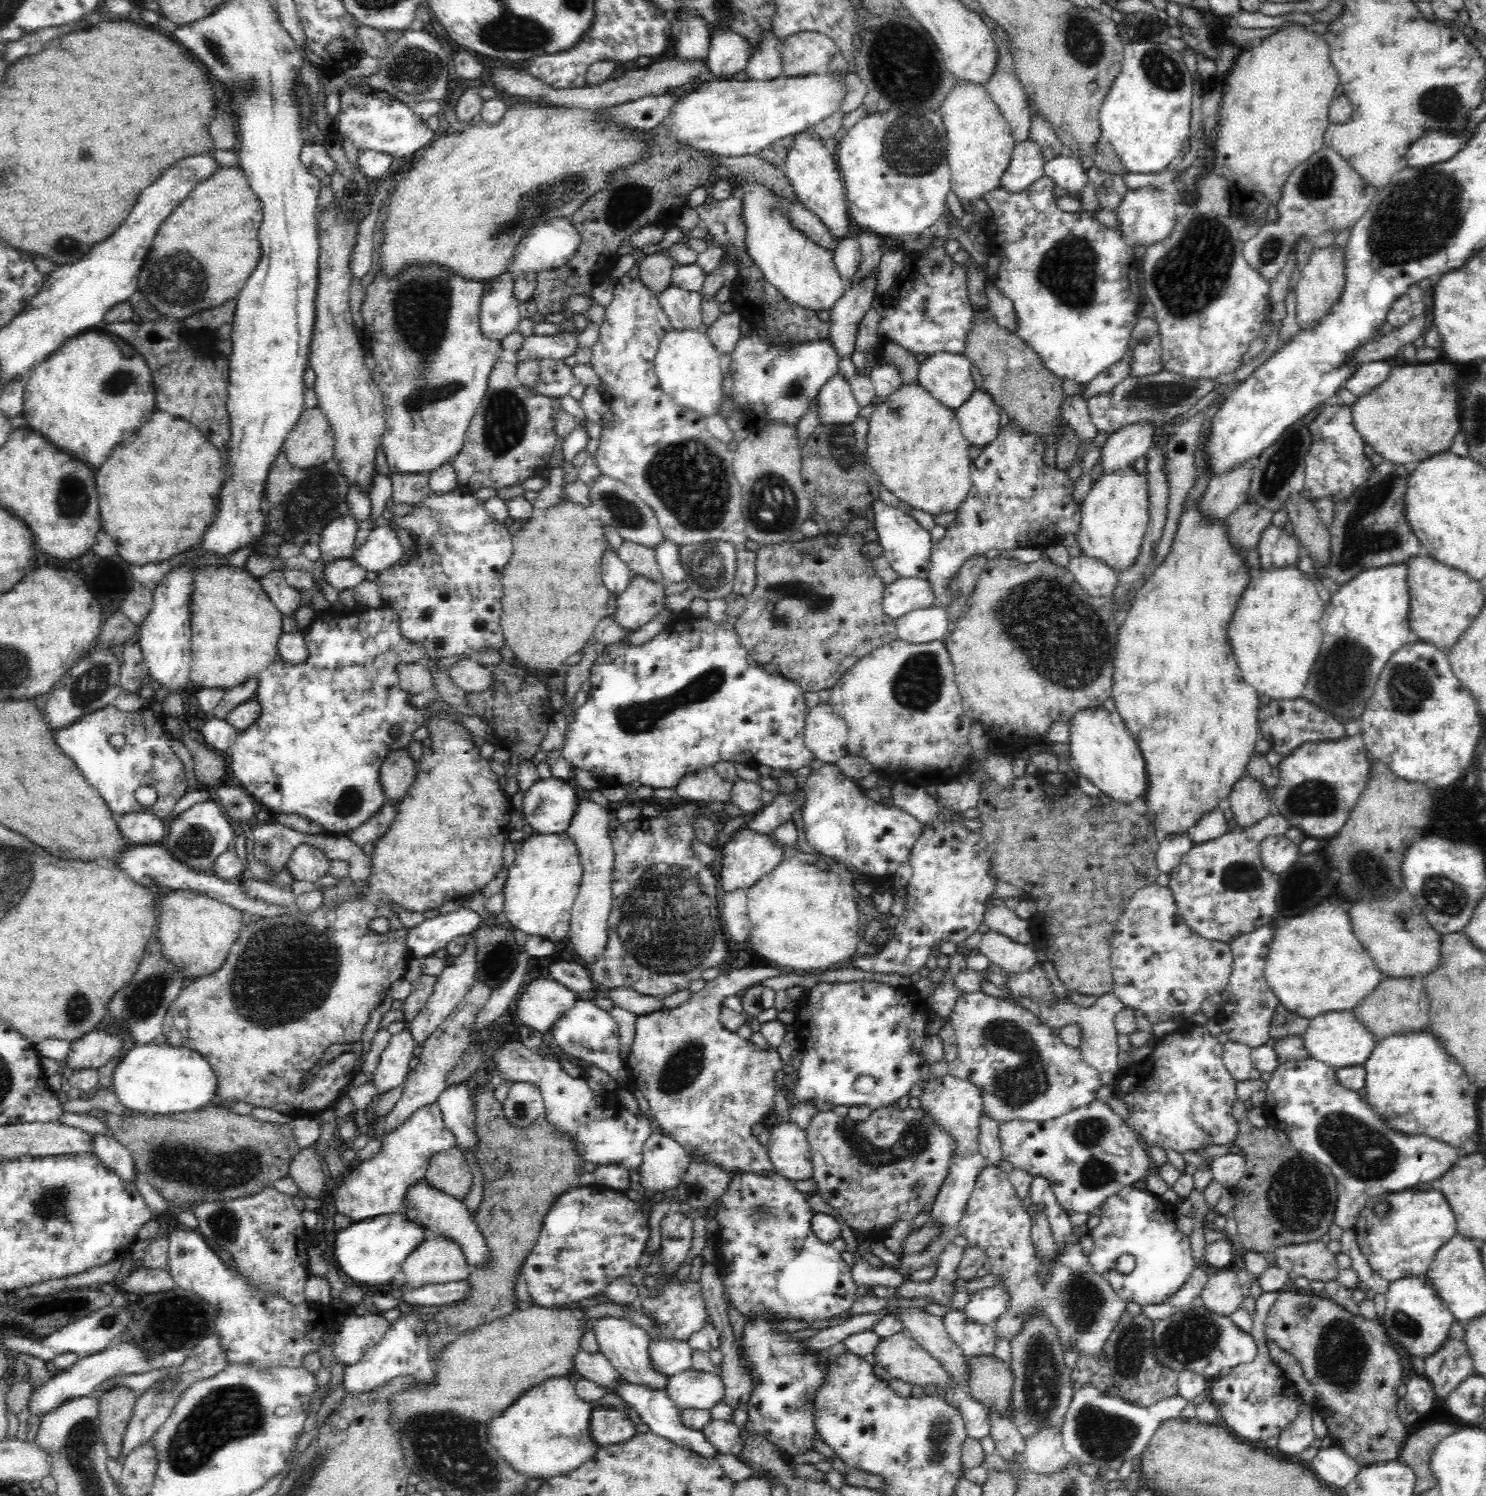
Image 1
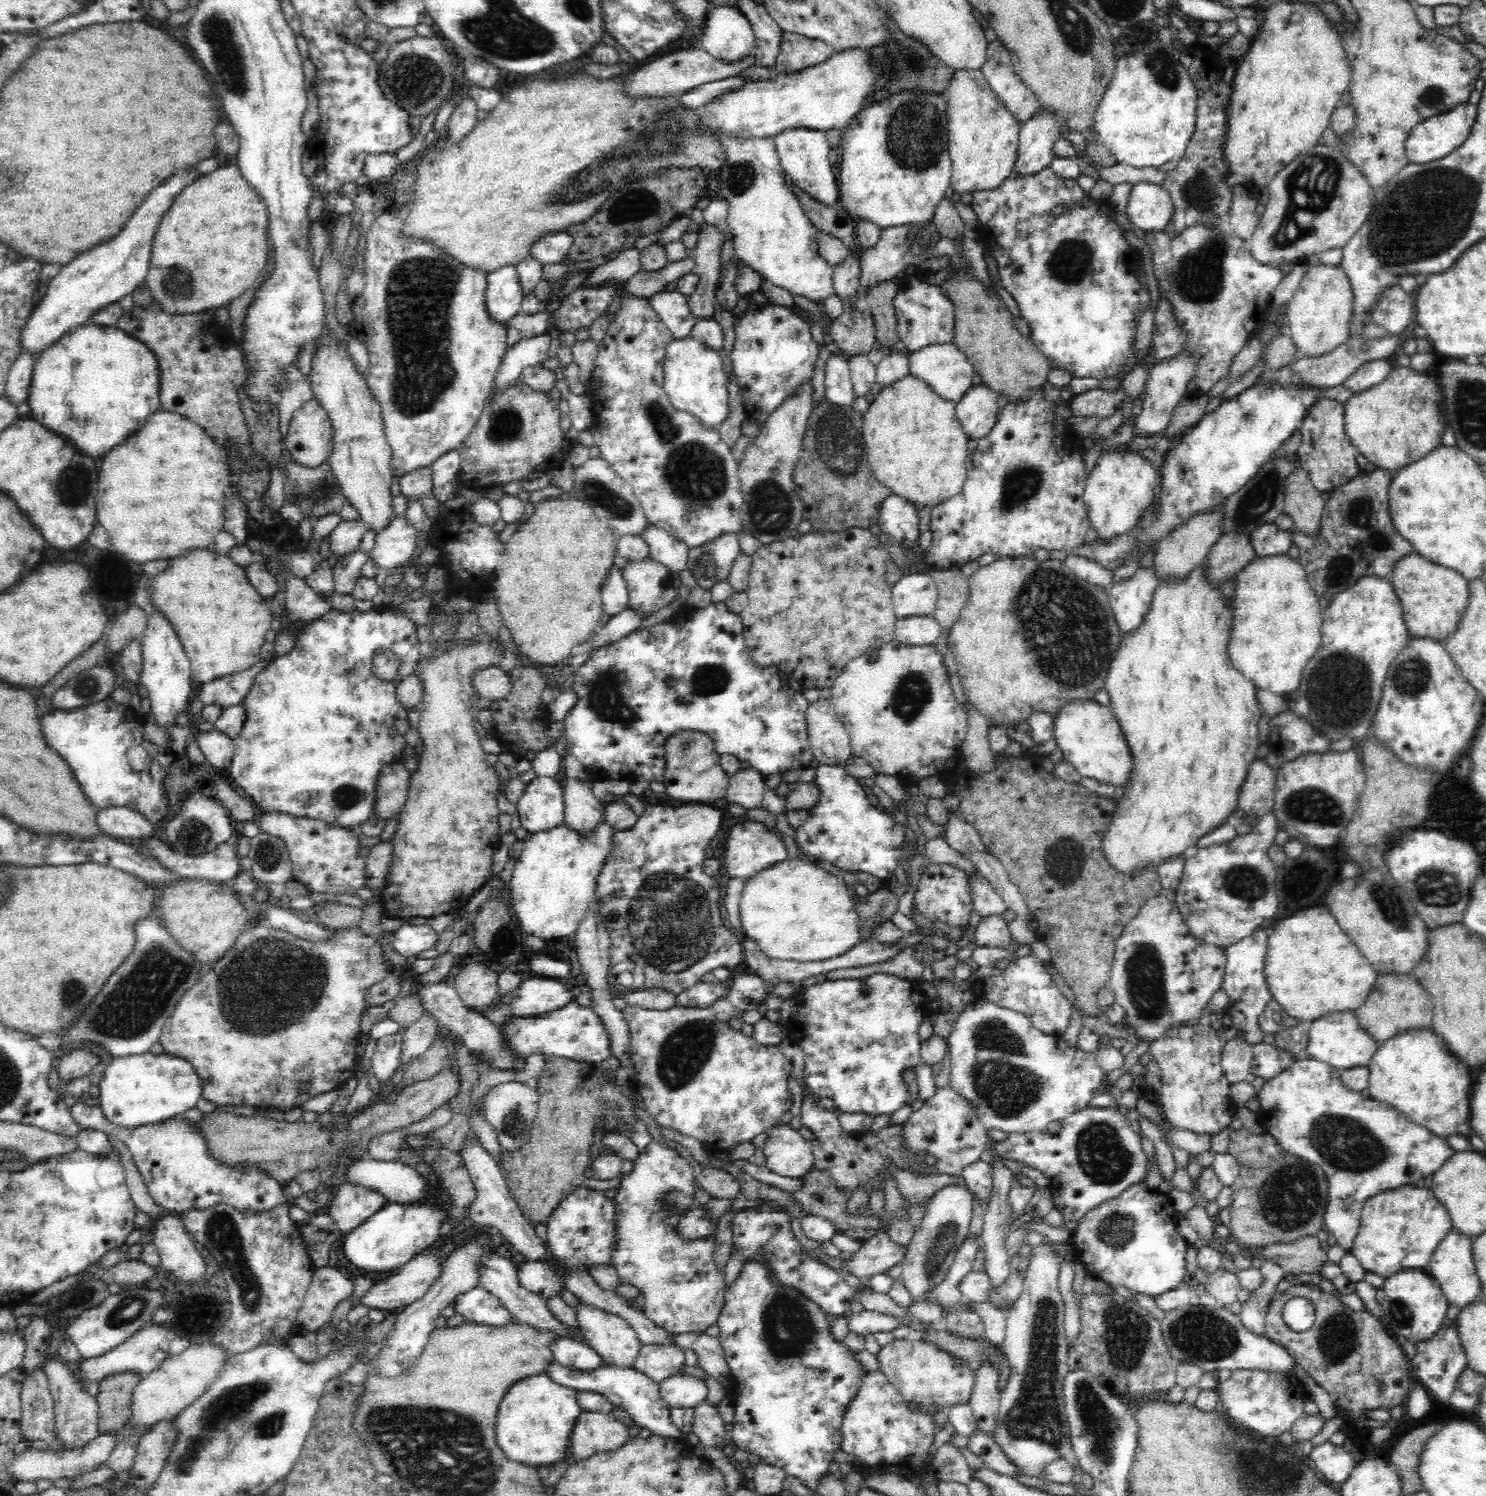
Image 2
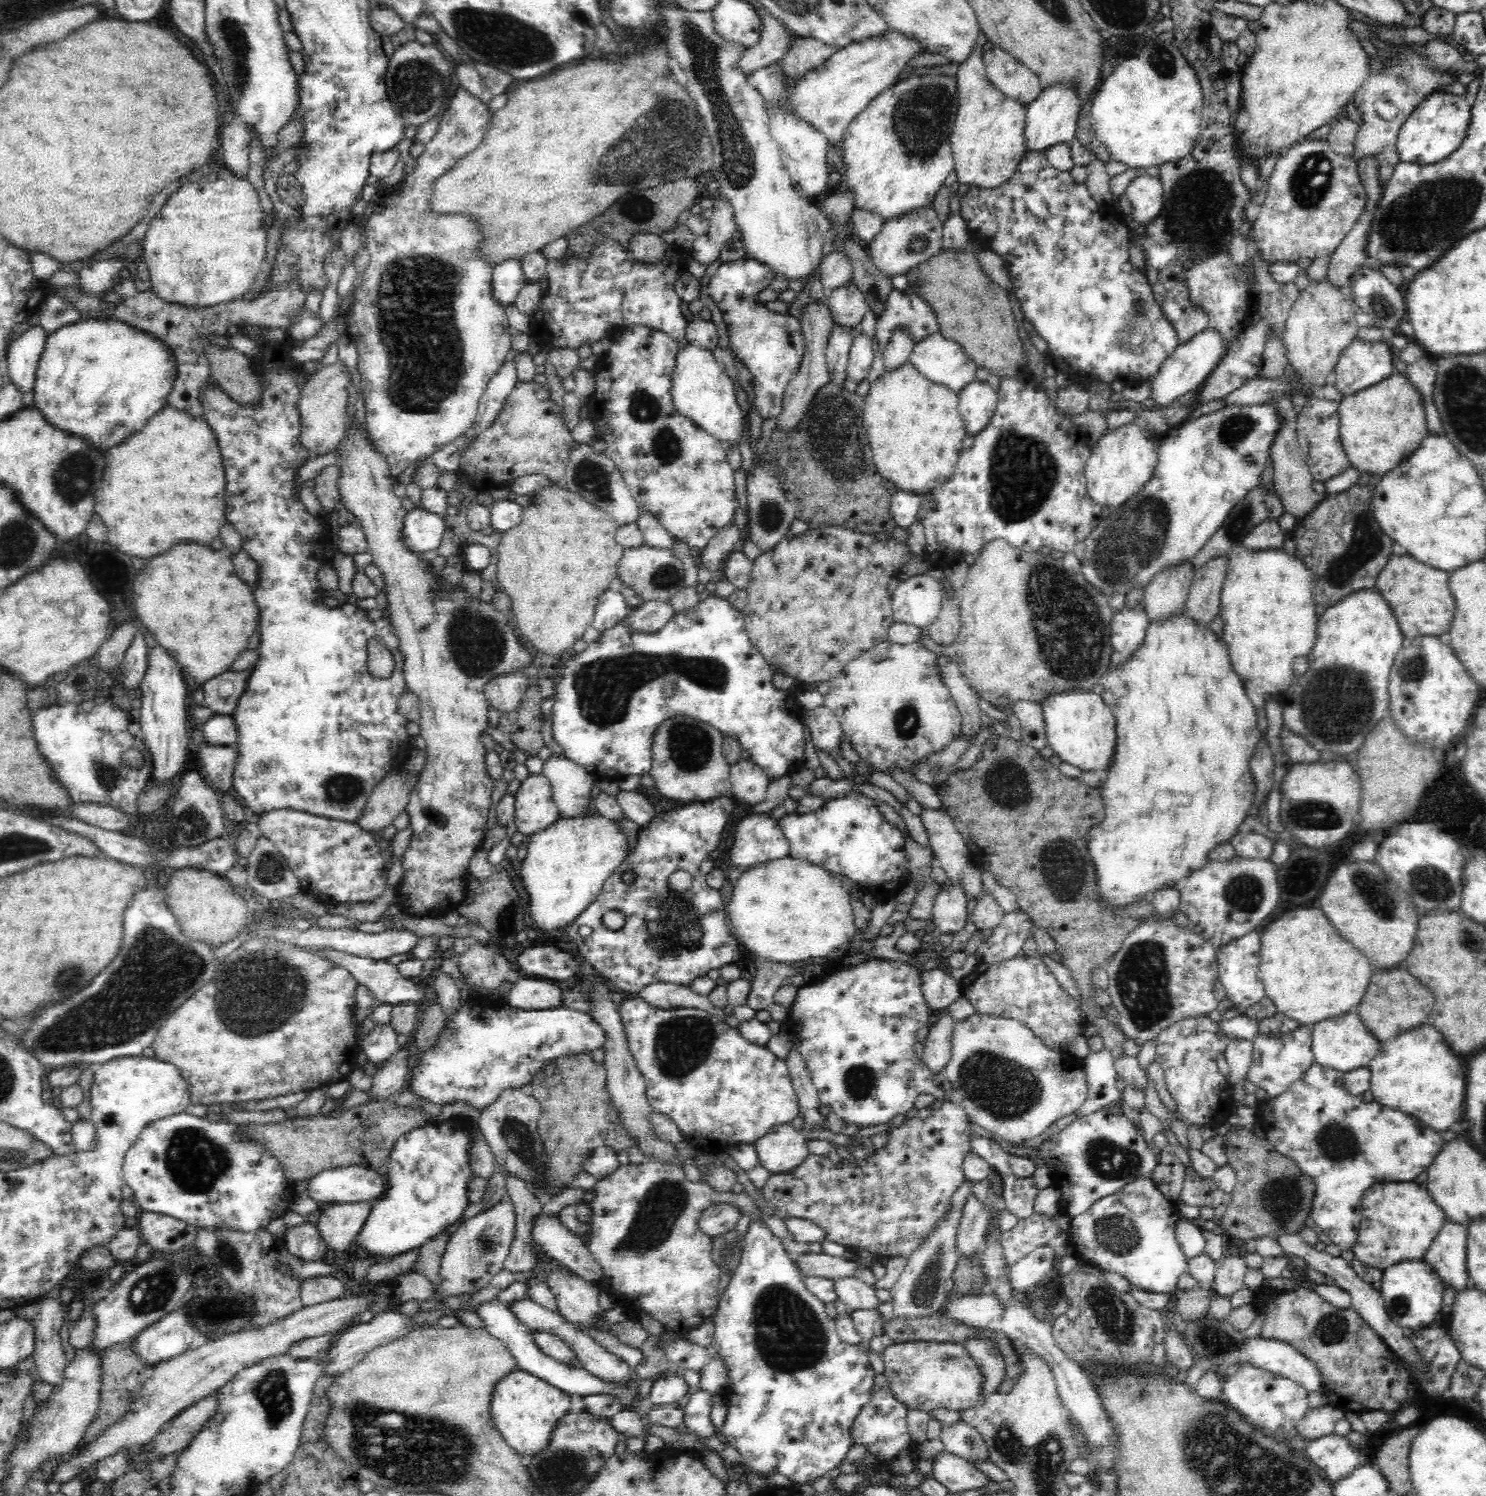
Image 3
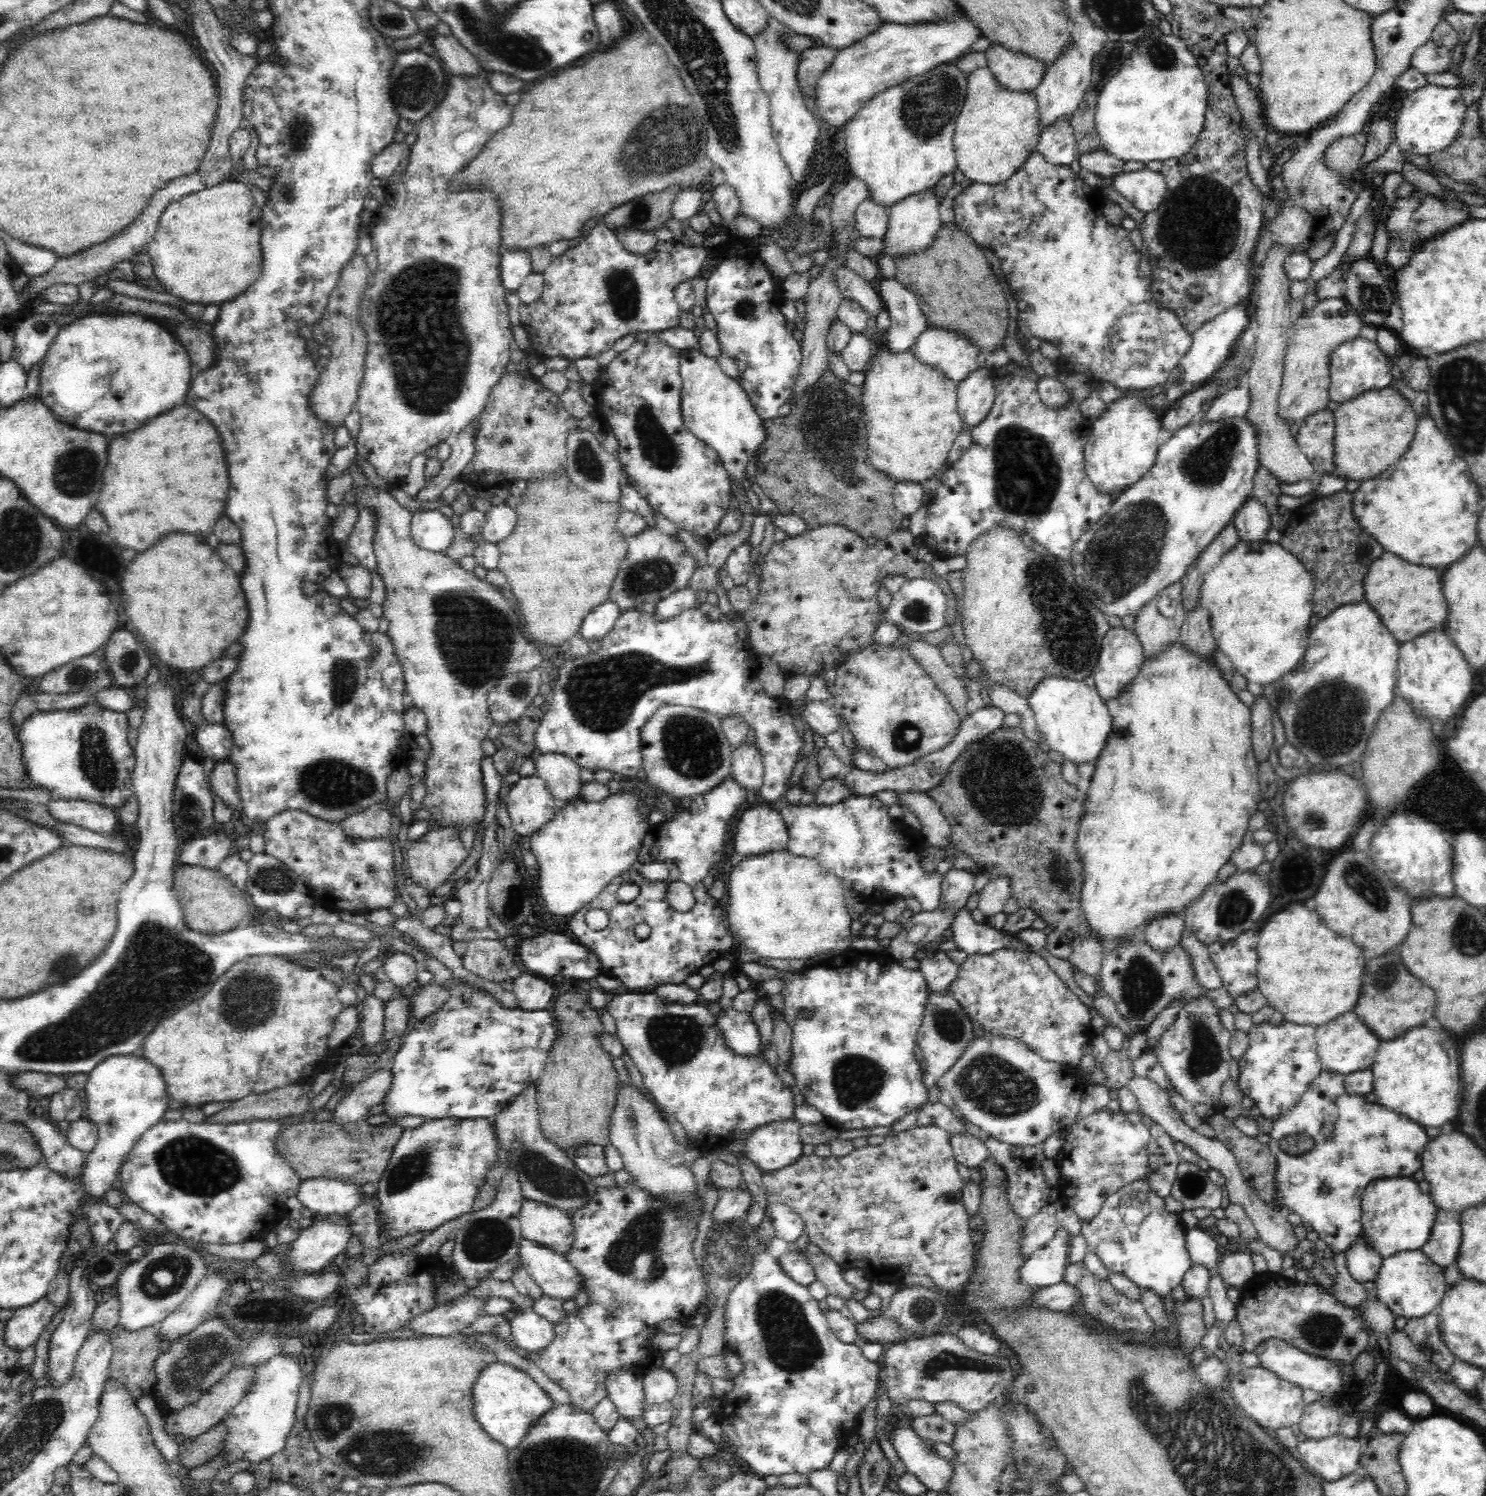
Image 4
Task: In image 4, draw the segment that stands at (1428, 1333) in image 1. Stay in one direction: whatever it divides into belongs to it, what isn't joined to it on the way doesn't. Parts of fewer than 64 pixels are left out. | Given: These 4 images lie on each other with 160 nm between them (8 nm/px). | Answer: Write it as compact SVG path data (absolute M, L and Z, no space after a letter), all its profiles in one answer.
M1420 1248L1412 1251L1399 1251L1387 1259L1382 1259L1376 1278L1376 1297L1396 1316L1420 1318L1437 1309L1440 1299L1446 1292L1447 1279L1443 1268L1437 1266Z

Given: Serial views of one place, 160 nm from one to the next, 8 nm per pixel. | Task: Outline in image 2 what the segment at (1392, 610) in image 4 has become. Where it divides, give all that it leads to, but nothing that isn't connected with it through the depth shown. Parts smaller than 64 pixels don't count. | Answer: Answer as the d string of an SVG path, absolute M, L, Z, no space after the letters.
M1412 552L1394 564L1391 574L1393 589L1399 598L1403 619L1412 638L1432 638L1444 643L1456 632L1469 600L1467 581L1456 569L1434 564Z

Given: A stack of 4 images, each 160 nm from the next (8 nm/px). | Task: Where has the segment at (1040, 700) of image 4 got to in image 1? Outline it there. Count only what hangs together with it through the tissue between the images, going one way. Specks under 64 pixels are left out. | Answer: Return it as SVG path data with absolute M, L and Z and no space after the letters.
M1103 706L1078 712L1068 722L1068 745L1072 764L1097 786L1100 795L1108 795L1114 802L1143 799L1148 787L1144 757L1136 737L1125 728L1117 712L1109 712Z

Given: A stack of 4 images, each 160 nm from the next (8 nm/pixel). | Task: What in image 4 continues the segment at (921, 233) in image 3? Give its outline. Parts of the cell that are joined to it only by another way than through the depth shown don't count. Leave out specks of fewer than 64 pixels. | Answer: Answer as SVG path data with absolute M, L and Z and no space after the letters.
M926 188L922 192L916 192L906 199L900 200L888 208L889 221L886 236L884 236L884 248L881 252L886 256L897 256L924 251L935 238L935 233L941 228L939 215L939 198L933 188Z

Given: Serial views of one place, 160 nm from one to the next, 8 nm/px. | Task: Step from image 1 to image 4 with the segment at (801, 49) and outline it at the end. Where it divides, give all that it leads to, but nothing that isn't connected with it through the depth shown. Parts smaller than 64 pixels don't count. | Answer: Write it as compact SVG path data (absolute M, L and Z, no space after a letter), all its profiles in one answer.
M816 46L800 53L797 66L797 79L802 94L807 98L812 96L813 86L830 65L833 64L837 49L826 46Z

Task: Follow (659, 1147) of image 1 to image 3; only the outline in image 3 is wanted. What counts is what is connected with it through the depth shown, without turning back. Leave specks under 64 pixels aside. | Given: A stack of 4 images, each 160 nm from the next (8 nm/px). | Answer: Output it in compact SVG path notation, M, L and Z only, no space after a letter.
M644 1159L638 1165L619 1165L610 1175L598 1179L593 1191L596 1193L588 1218L587 1231L581 1239L584 1246L594 1257L602 1269L602 1276L598 1278L599 1292L612 1294L618 1299L618 1304L631 1313L629 1319L636 1319L641 1312L650 1316L668 1330L676 1334L688 1334L692 1328L700 1326L712 1319L718 1306L718 1280L722 1275L720 1267L712 1261L710 1252L710 1238L699 1229L698 1219L703 1212L714 1204L728 1204L738 1207L741 1214L748 1218L761 1218L767 1227L780 1238L786 1251L791 1256L808 1252L805 1242L793 1241L786 1230L782 1216L764 1216L755 1202L746 1193L734 1194L716 1192L704 1181L690 1181L684 1177L684 1170L680 1164L660 1163L661 1160Z

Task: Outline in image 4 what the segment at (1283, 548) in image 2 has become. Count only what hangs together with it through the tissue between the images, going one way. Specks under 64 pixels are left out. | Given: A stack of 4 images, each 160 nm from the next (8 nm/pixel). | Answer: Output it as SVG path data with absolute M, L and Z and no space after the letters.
M1249 495L1231 520L1239 540L1248 542L1263 541L1270 524L1267 506Z

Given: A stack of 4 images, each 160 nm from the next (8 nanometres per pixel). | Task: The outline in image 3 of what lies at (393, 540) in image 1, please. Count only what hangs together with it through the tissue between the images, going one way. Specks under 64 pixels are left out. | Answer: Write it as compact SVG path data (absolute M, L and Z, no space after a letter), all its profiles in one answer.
M423 508L412 509L407 511L403 522L403 543L412 552L420 554L437 549L446 527L441 515Z

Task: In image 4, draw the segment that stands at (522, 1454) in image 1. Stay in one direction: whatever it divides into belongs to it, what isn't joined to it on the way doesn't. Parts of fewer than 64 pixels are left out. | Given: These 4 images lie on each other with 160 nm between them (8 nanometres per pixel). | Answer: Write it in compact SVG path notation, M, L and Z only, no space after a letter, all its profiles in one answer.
M498 1360L488 1364L472 1384L472 1413L476 1421L505 1449L516 1447L528 1431L528 1424L553 1406L552 1399L526 1372Z

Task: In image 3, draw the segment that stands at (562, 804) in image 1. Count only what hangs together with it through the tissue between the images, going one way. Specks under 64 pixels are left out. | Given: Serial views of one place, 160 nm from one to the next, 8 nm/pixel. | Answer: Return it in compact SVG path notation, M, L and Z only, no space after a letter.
M528 775L514 794L513 820L518 832L530 836L548 828L560 818L544 775Z

